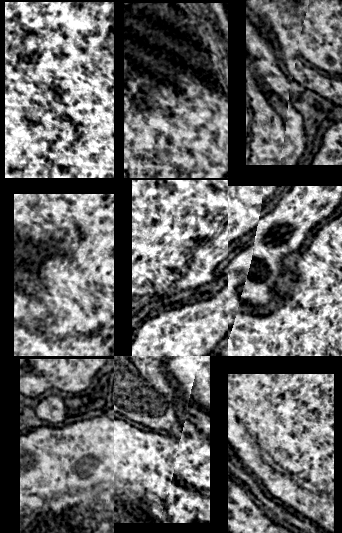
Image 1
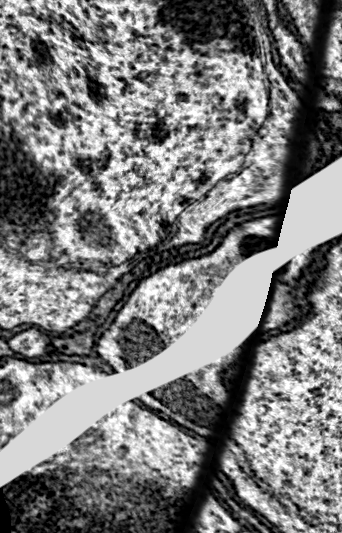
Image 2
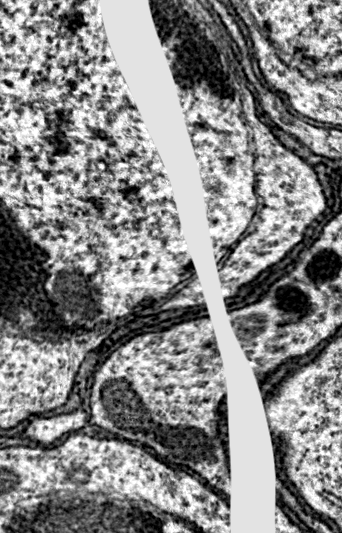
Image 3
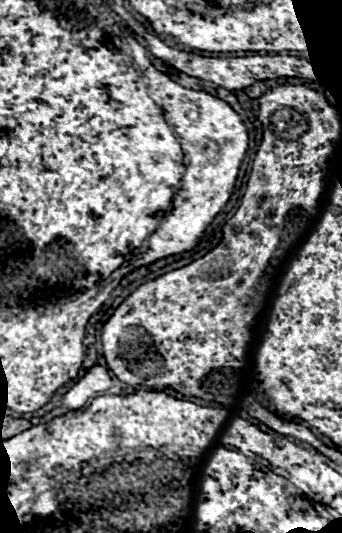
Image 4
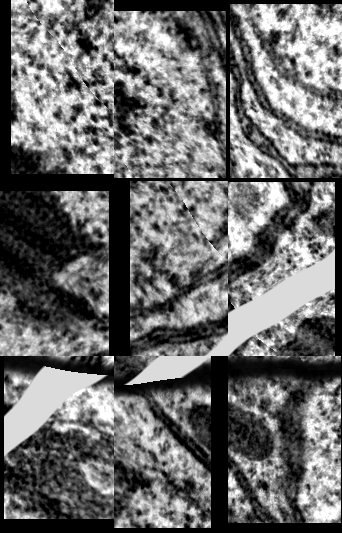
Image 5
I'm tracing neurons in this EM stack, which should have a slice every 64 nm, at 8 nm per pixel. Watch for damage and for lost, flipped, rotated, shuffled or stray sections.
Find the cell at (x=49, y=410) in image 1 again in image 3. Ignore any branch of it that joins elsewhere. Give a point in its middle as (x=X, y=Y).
(x=46, y=431)

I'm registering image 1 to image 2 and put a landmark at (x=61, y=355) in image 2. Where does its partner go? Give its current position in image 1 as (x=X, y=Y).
(x=84, y=415)

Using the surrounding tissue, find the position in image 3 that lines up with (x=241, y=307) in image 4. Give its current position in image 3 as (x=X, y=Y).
(x=267, y=368)

